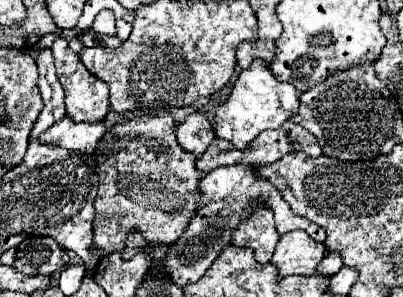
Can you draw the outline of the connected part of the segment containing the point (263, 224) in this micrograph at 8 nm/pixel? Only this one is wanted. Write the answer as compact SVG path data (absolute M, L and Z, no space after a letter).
M256 205L250 219L232 233L232 245L250 247L260 263L268 263L272 259L278 239L280 235L274 227L274 215L264 205Z

